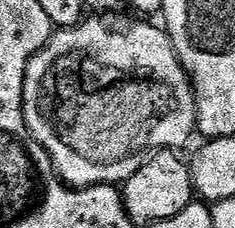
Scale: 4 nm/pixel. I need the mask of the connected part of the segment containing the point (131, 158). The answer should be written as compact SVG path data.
M89 18L78 23L75 27L54 30L48 45L27 65L23 81L22 105L25 110L25 126L28 134L33 134L37 139L53 139L53 147L51 146L53 170L57 172L62 183L67 183L74 189L94 187L100 183L124 184L126 179L132 177L141 168L146 159L153 158L157 152L166 149L181 149L177 147L183 146L189 138L194 138L197 126L197 99L193 96L193 82L183 69L173 48L173 42L165 31L160 26L152 27L149 21L129 23L126 27L116 27L113 23L104 23L101 20L104 18Z

